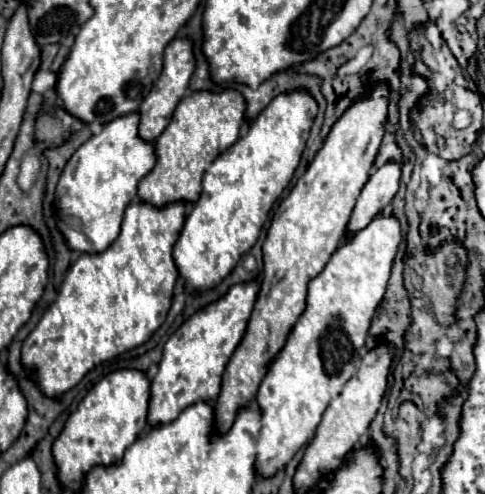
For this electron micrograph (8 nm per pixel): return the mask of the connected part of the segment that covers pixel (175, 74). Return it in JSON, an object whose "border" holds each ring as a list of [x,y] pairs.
{"border":[[[189,39],[171,41],[163,51],[161,77],[139,107],[139,137],[143,141],[155,141],[163,133],[163,129],[169,125],[173,111],[177,107],[177,101],[181,101],[181,97],[185,97],[185,93],[187,93],[187,85],[189,85],[189,77],[191,77],[193,69],[195,69],[195,59],[193,59],[191,41]]]}

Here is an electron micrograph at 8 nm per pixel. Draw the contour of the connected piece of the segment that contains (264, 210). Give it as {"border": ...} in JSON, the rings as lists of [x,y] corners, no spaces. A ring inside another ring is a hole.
{"border":[[[305,91],[277,95],[249,125],[245,137],[213,161],[203,177],[201,197],[191,207],[173,247],[175,265],[187,289],[193,293],[213,289],[255,245],[273,203],[295,173],[315,115],[317,103]]]}

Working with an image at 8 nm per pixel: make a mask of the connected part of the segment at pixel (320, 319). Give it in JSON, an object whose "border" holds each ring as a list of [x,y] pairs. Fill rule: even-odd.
{"border":[[[381,213],[353,241],[343,241],[327,267],[309,283],[307,309],[291,329],[281,353],[271,361],[257,393],[257,407],[263,413],[255,457],[257,475],[273,477],[307,445],[327,403],[357,371],[369,321],[383,299],[399,241],[399,221]]]}

